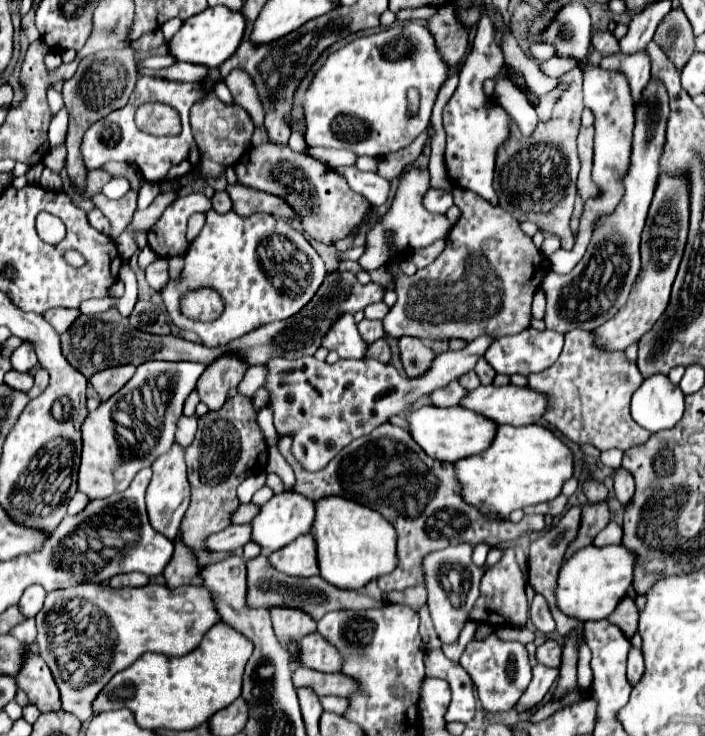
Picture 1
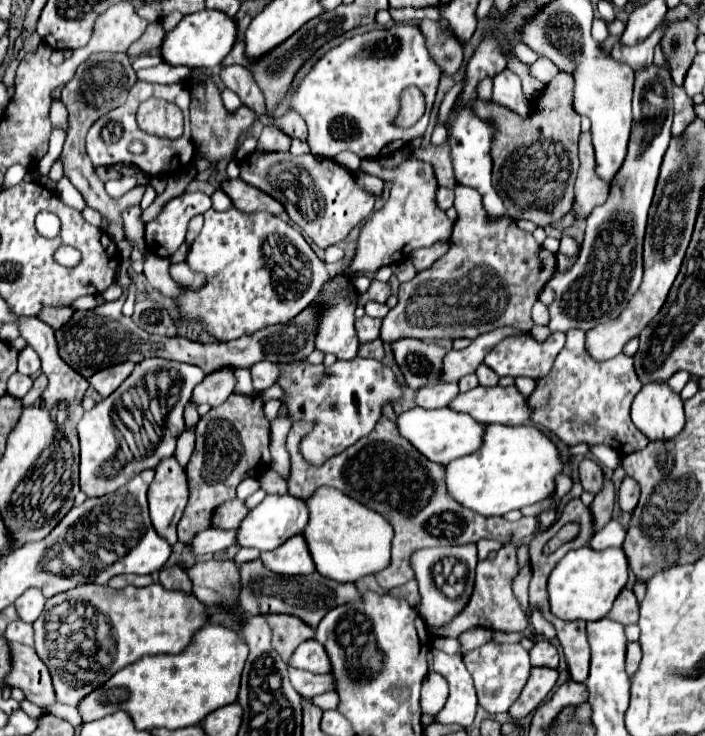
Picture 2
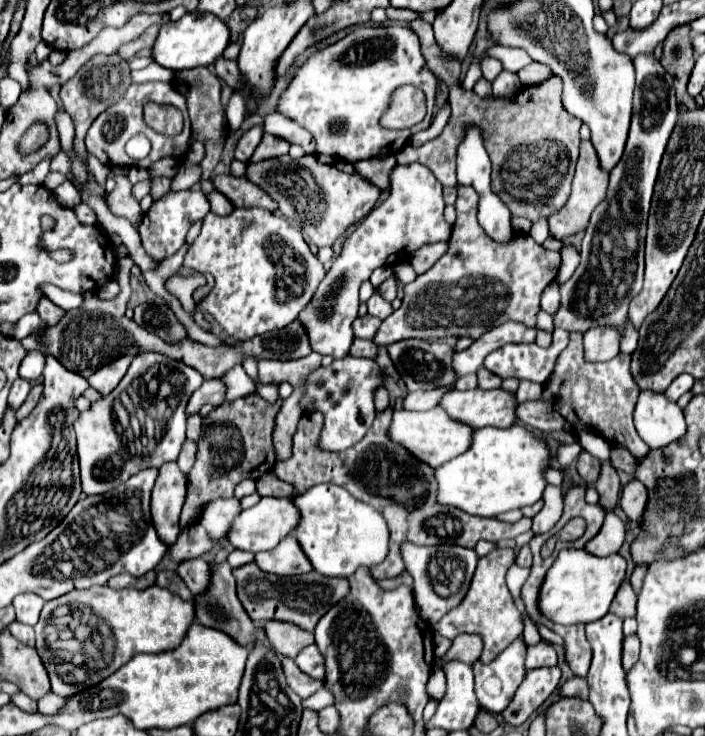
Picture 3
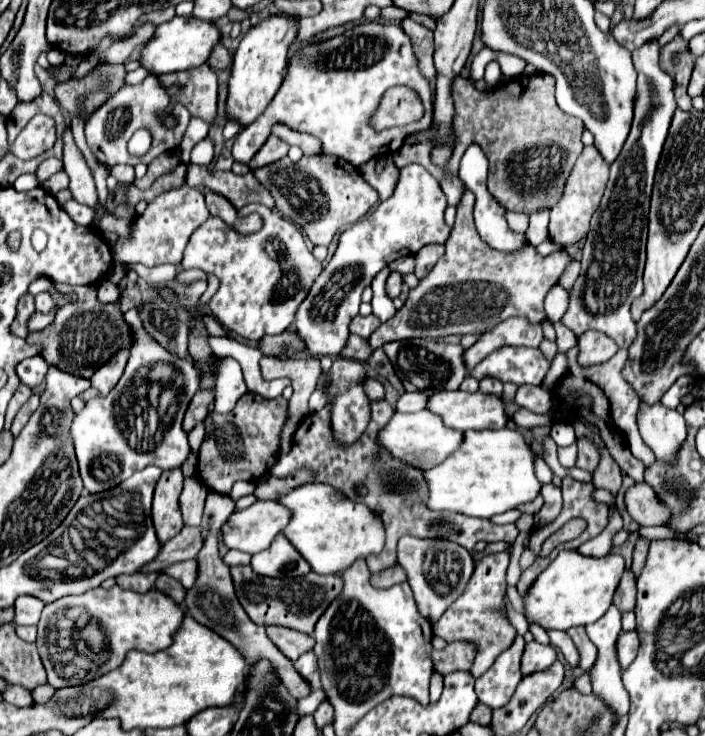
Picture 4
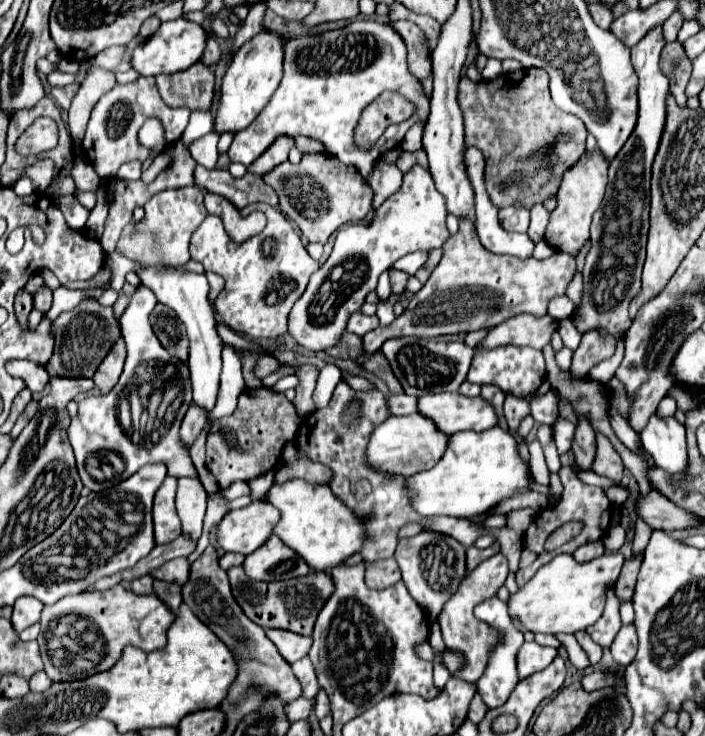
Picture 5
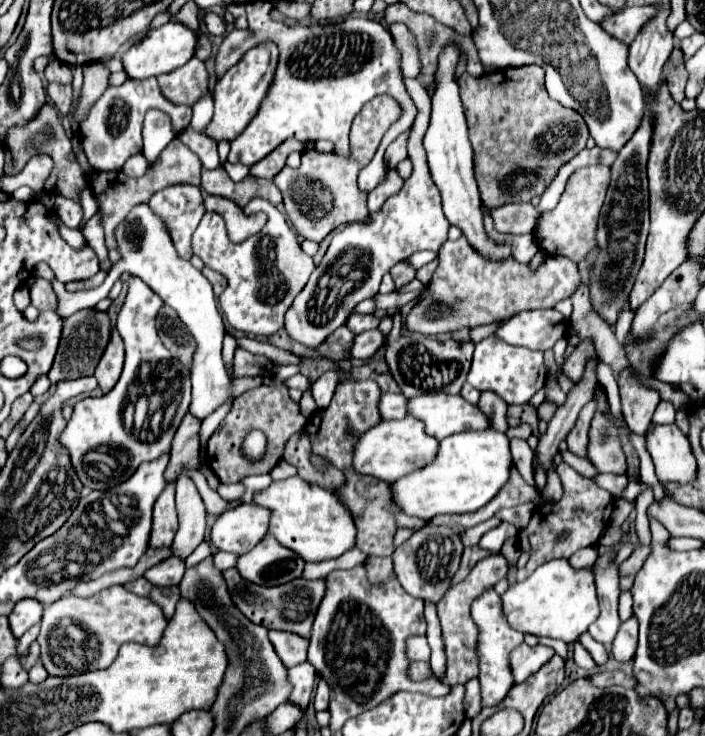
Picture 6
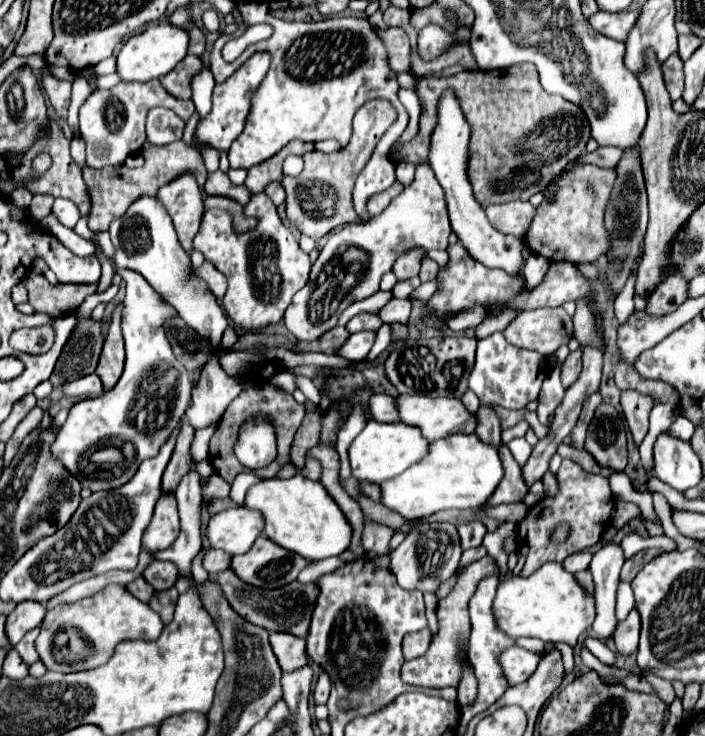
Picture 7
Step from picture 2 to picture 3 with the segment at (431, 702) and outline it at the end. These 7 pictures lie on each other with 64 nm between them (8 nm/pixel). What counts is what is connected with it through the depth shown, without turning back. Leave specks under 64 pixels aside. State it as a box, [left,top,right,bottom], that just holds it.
[428,666,446,700]

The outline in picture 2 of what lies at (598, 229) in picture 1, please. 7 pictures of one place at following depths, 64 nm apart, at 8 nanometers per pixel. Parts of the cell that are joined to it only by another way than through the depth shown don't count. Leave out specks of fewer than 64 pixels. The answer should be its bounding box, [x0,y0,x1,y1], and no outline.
[548,64,672,332]

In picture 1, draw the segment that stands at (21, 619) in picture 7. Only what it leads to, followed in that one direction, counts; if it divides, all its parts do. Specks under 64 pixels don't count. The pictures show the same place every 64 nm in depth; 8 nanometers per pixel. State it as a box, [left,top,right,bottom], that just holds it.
[18,586,46,618]

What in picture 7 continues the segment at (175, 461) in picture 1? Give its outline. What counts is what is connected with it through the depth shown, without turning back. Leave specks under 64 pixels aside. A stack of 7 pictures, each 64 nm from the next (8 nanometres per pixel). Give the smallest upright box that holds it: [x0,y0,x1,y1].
[142,494,180,552]

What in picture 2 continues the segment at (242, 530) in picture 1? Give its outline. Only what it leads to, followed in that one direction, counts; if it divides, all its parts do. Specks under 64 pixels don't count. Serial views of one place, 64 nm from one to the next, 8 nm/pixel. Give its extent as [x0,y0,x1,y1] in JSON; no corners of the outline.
[190,530,236,556]

